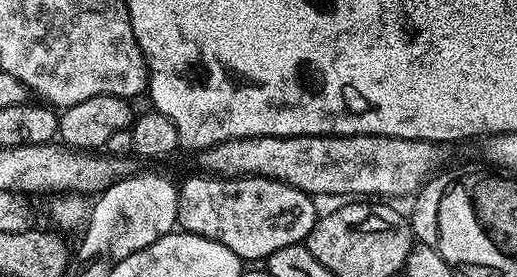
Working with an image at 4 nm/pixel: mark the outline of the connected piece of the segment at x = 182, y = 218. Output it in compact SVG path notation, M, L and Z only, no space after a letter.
M197 172L194 178L180 183L177 226L186 234L198 234L223 244L223 248L231 248L242 260L267 260L279 248L304 243L319 217L313 202L316 201L299 188L276 182L274 178L222 178Z

